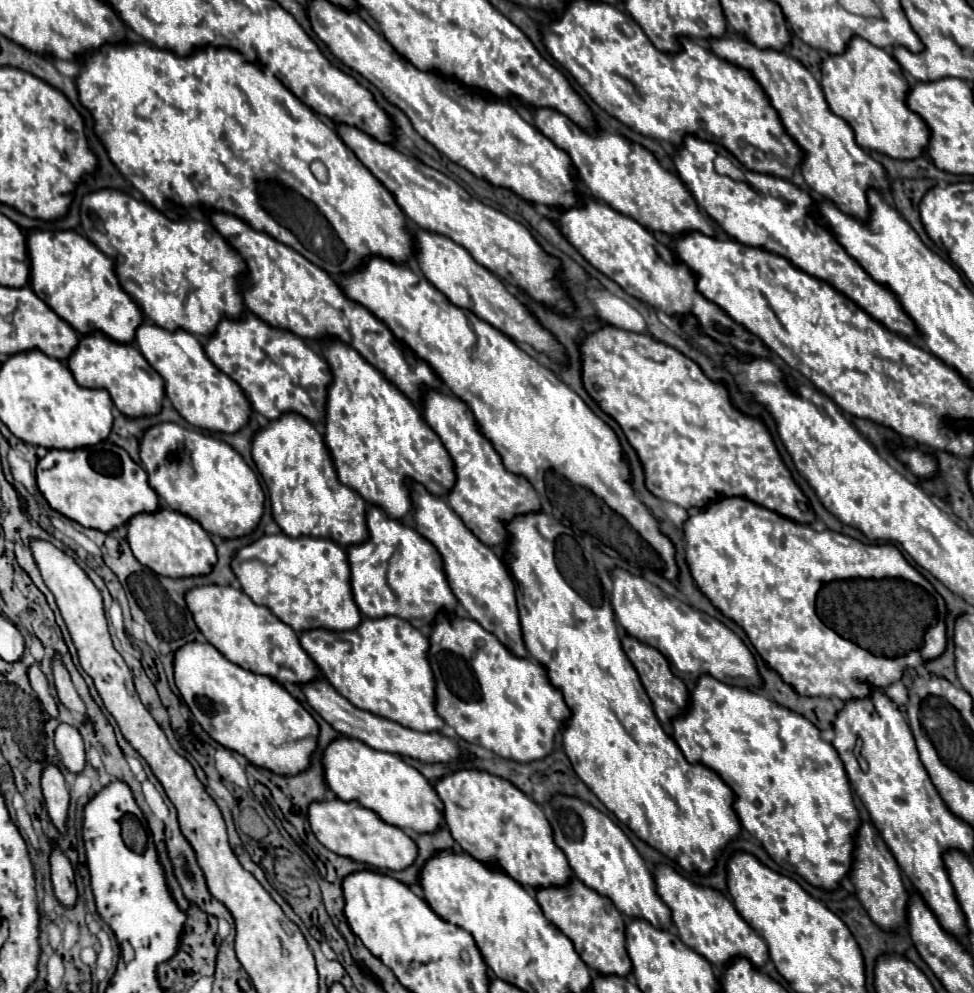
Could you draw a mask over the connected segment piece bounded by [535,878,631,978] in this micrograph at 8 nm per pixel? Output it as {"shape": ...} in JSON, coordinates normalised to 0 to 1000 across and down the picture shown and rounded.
{"shape":[[[586,884],[578,894],[555,894],[551,896],[551,908],[560,922],[588,949],[592,961],[603,971],[603,975],[613,983],[638,983],[648,981],[648,967],[642,953],[642,926],[629,908],[599,888]]]}

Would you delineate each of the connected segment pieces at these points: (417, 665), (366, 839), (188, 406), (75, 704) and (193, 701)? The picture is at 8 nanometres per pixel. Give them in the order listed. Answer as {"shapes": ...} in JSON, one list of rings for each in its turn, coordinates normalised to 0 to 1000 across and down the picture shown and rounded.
{"shapes":[[[[397,620],[373,622],[369,632],[356,636],[315,634],[309,638],[309,651],[340,691],[367,713],[422,735],[451,737],[457,731],[447,715],[447,683],[438,663],[440,645],[420,626]]],[[[334,806],[323,808],[317,812],[317,830],[325,846],[338,854],[340,858],[360,864],[371,870],[385,872],[389,876],[403,876],[412,878],[420,874],[428,864],[428,850],[422,842],[418,842],[412,834],[395,830],[387,820],[381,816],[364,810],[364,808],[352,808],[352,806]]],[[[149,324],[141,332],[139,346],[143,348],[151,365],[165,377],[171,391],[171,401],[178,405],[180,413],[190,423],[194,423],[194,427],[215,435],[241,437],[256,425],[258,419],[256,401],[252,399],[243,385],[239,385],[235,379],[231,379],[227,373],[219,369],[206,344],[198,336],[192,336],[188,332],[174,334],[169,330]]],[[[61,657],[54,659],[54,665],[52,665],[52,673],[54,673],[54,681],[56,681],[56,693],[59,693],[59,701],[61,705],[73,715],[73,719],[77,721],[85,721],[87,723],[87,709],[85,705],[81,703],[75,687],[73,687],[73,681],[65,669],[65,663]]],[[[202,647],[202,649],[190,649],[190,653],[186,653],[186,657],[182,657],[182,661],[180,661],[180,687],[182,687],[182,693],[184,693],[190,709],[198,717],[200,725],[227,751],[252,761],[260,771],[274,773],[286,781],[305,781],[317,773],[319,761],[325,753],[328,729],[311,713],[311,709],[305,707],[280,683],[249,675],[247,671],[235,667],[217,649]]]]}

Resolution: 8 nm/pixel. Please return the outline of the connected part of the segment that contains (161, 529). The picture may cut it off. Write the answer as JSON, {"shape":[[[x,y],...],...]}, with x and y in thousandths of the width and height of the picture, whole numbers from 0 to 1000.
{"shape":[[[167,512],[161,518],[141,518],[130,528],[130,546],[139,558],[139,562],[155,572],[163,580],[174,582],[194,582],[194,580],[210,580],[223,566],[223,556],[217,540],[206,532],[204,526]]]}

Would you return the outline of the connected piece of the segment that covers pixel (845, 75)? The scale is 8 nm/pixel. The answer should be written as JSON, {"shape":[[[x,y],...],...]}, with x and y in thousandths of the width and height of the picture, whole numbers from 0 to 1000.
{"shape":[[[878,36],[866,54],[845,60],[843,77],[843,89],[849,105],[878,131],[878,139],[884,149],[898,151],[921,161],[937,161],[950,155],[956,131],[941,113],[933,111],[931,97],[935,85],[925,73],[923,62],[913,52]]]}

